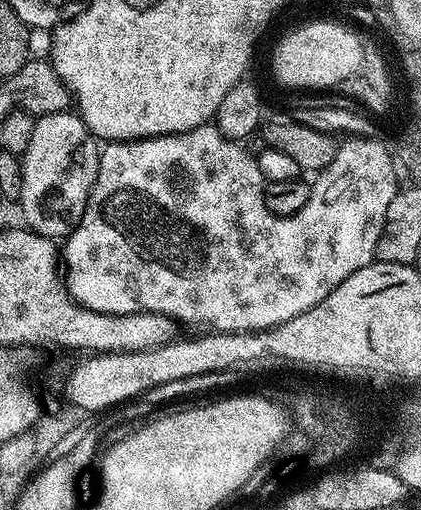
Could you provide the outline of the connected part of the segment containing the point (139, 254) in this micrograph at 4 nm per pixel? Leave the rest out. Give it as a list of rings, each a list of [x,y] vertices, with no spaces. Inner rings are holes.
[[[207,124],[204,126],[197,126],[192,128],[188,132],[183,134],[166,134],[162,138],[138,138],[135,142],[107,142],[101,147],[99,153],[99,170],[98,175],[95,178],[94,187],[92,187],[90,196],[88,198],[88,207],[79,223],[72,229],[68,234],[65,243],[64,252],[62,251],[62,258],[64,266],[68,268],[68,272],[65,273],[65,281],[68,286],[68,290],[71,295],[71,299],[76,301],[81,307],[88,309],[91,313],[103,313],[103,314],[133,314],[136,311],[147,311],[147,312],[159,312],[166,315],[172,316],[172,318],[184,322],[211,322],[213,329],[218,332],[261,332],[264,330],[271,329],[281,324],[281,322],[287,322],[292,320],[296,316],[300,316],[300,312],[308,312],[314,306],[320,304],[320,300],[324,300],[324,296],[328,296],[328,292],[332,292],[337,286],[345,280],[352,272],[356,272],[360,268],[364,268],[368,263],[375,261],[378,253],[378,240],[382,235],[382,229],[384,228],[384,220],[386,219],[386,213],[388,212],[388,204],[392,204],[392,200],[398,195],[400,189],[400,183],[398,183],[398,174],[394,171],[396,168],[396,158],[393,153],[389,156],[368,156],[368,192],[356,192],[352,196],[334,196],[334,204],[330,204],[332,208],[320,208],[320,204],[311,204],[308,201],[308,208],[300,208],[300,212],[296,212],[292,216],[287,218],[275,218],[272,212],[268,212],[268,208],[264,204],[264,188],[266,182],[262,177],[260,168],[258,167],[258,159],[253,153],[249,154],[245,150],[241,141],[226,138],[222,133],[218,131],[217,125]],[[298,242],[302,242],[302,262],[286,262],[286,246],[290,250],[294,250],[298,246]]]

